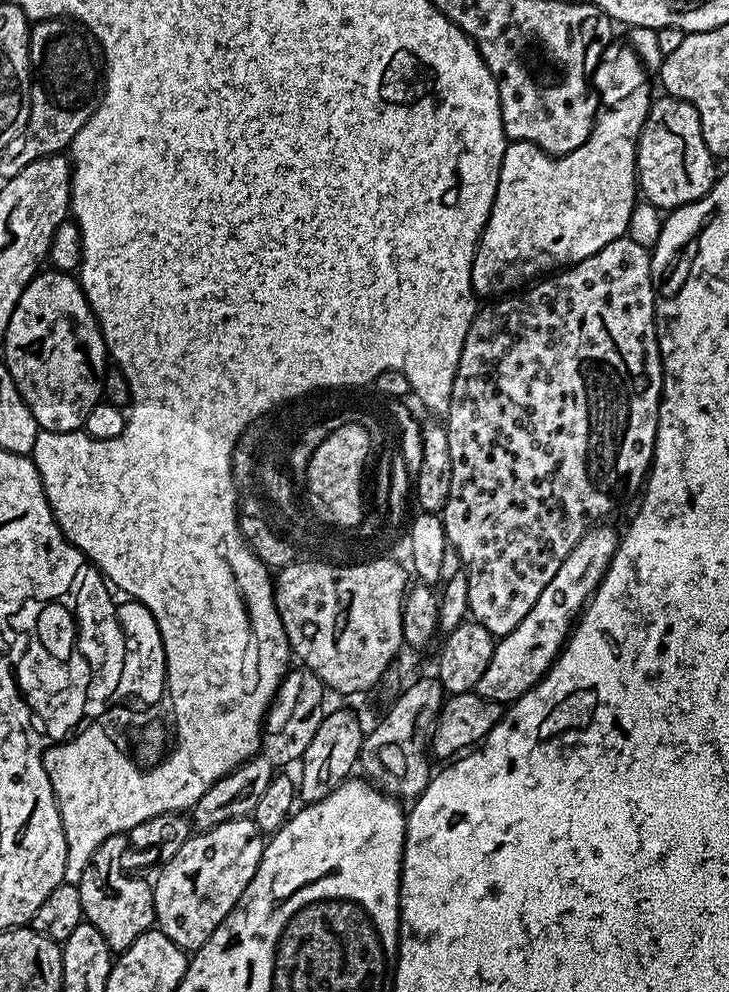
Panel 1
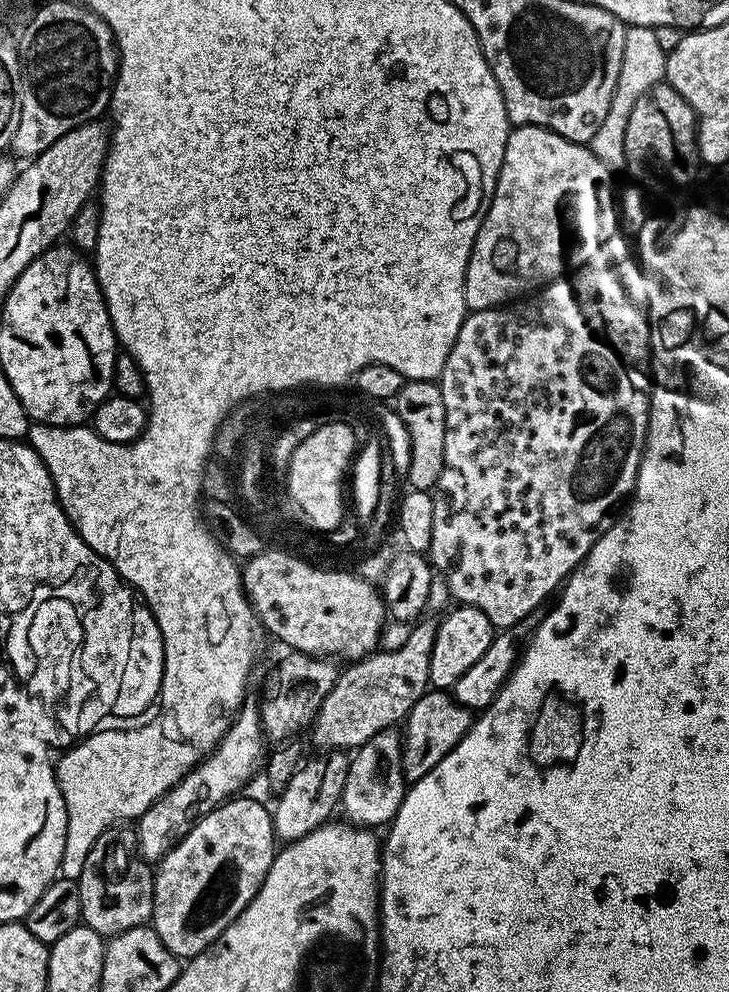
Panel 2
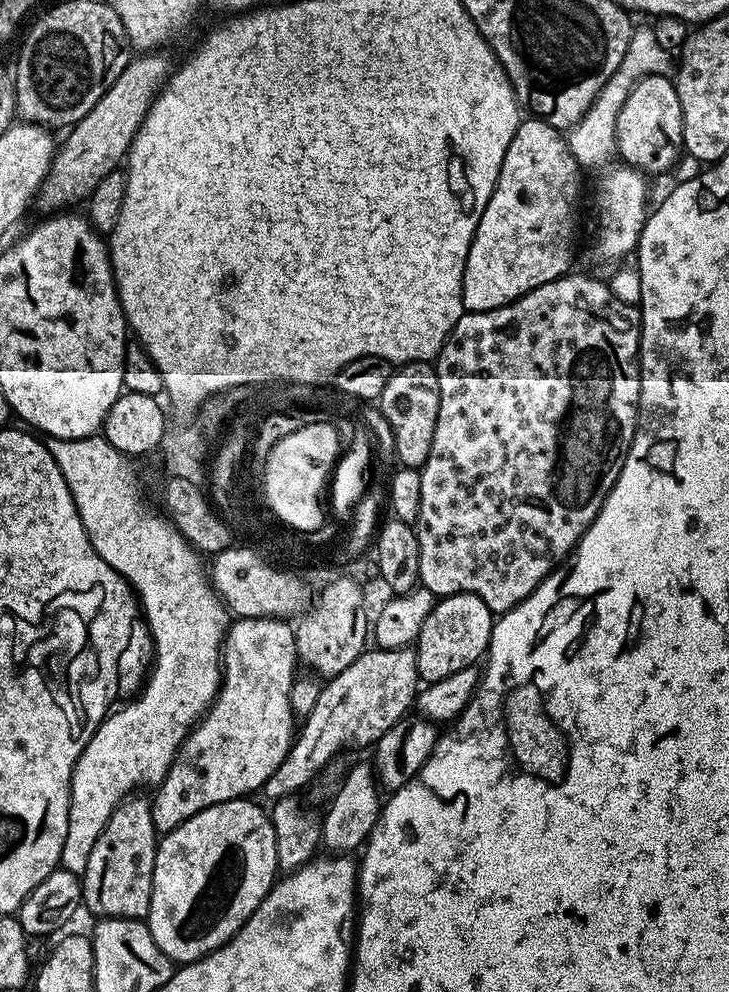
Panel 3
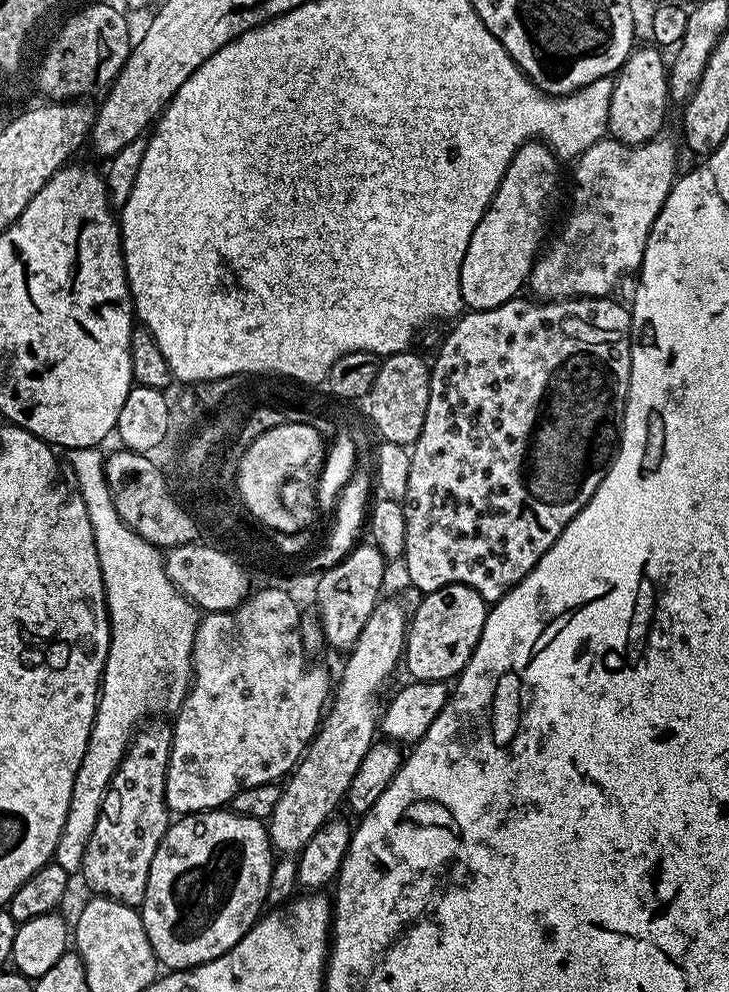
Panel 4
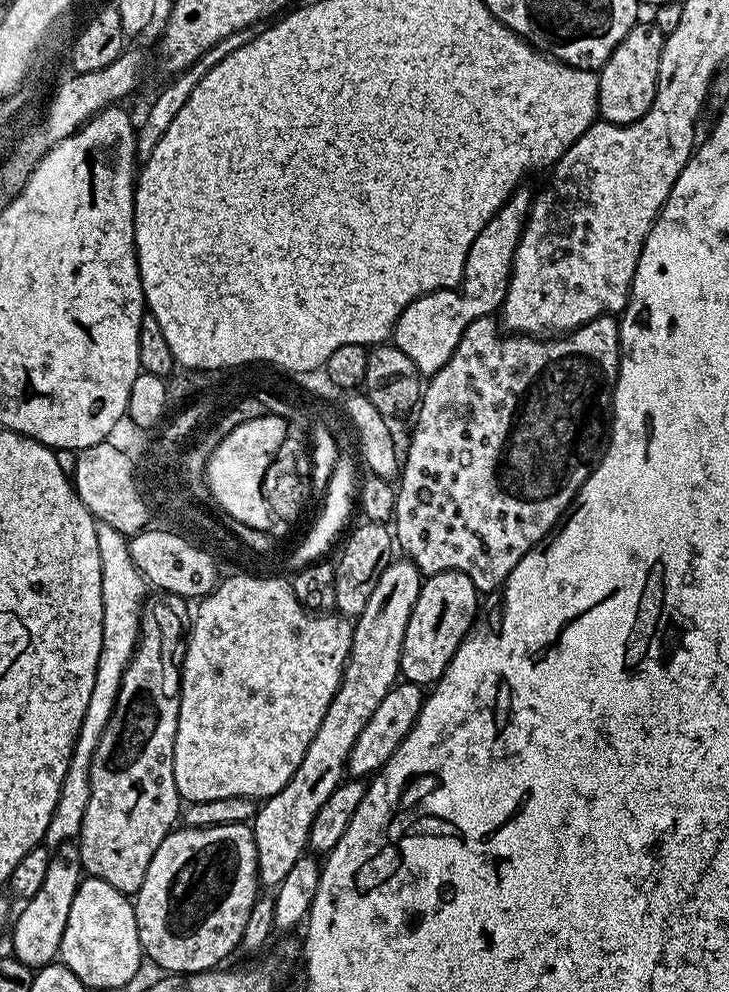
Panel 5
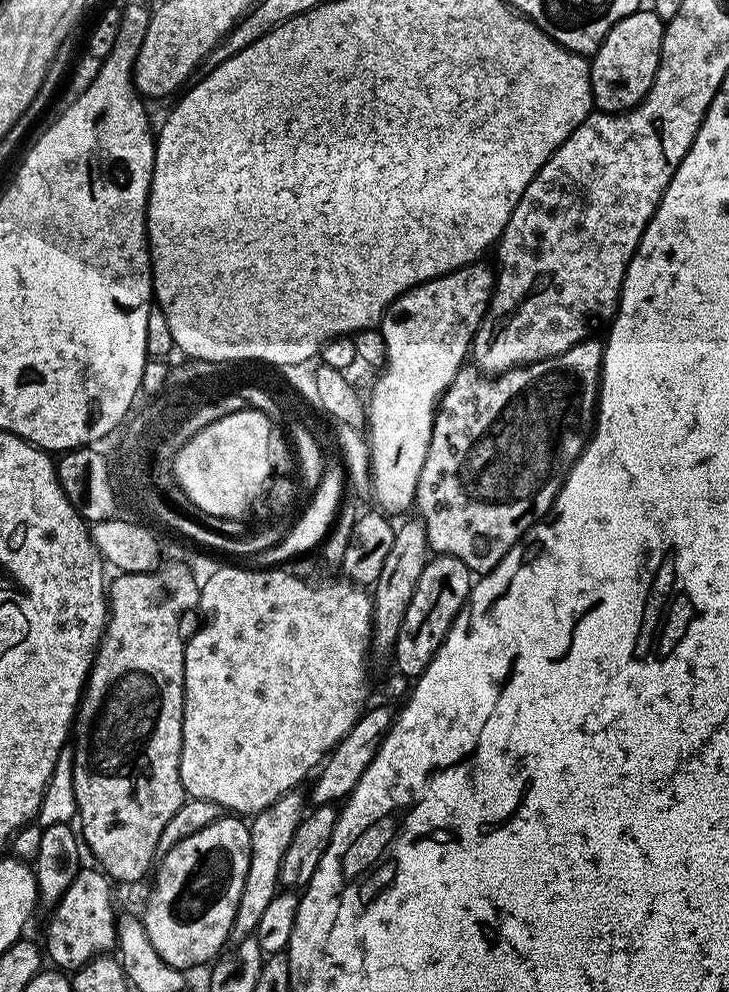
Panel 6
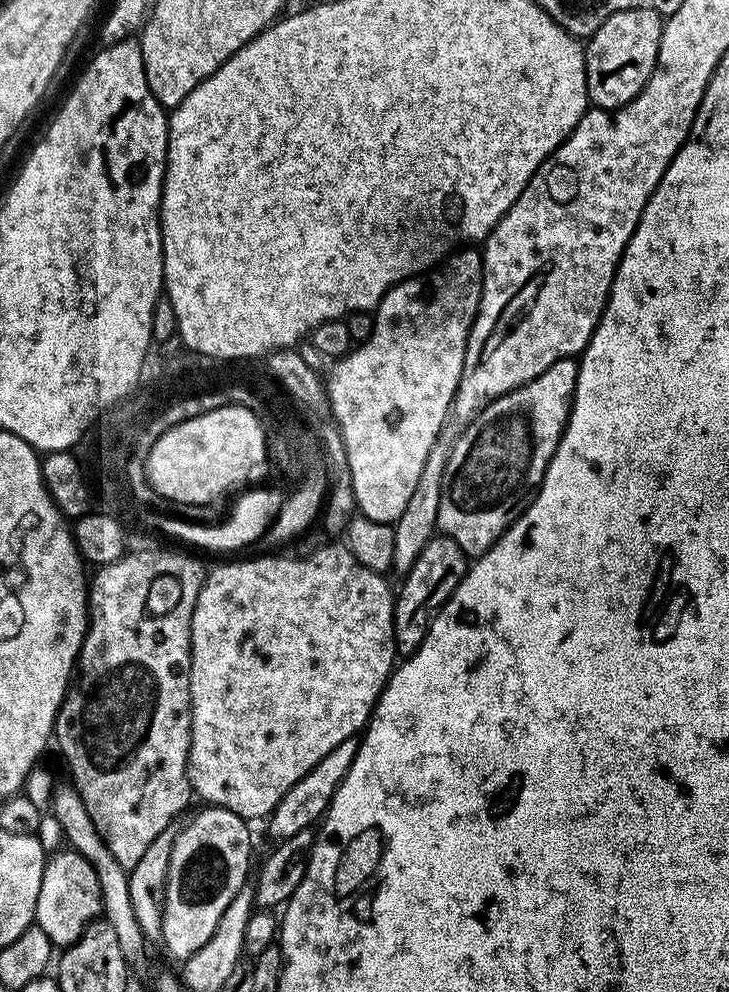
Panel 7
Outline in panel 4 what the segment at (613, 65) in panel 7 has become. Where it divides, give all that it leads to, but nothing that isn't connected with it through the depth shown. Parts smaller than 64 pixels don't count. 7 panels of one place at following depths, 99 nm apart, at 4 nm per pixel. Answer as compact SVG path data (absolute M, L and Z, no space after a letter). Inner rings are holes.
M647 47L633 50L614 76L607 135L623 144L645 144L648 140L657 139L663 133L660 131L668 116L670 97L666 56L659 47Z

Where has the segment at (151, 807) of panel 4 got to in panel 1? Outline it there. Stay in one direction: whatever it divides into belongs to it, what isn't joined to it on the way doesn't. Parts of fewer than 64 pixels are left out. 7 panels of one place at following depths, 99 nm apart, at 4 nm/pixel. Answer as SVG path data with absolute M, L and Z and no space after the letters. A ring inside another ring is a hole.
M121 834L106 838L98 850L86 862L86 870L82 870L82 878L78 885L82 894L82 910L84 920L106 938L106 946L119 954L124 952L143 932L149 931L156 924L156 907L154 906L153 885L136 876L131 876L124 869L124 855L130 852L129 837Z

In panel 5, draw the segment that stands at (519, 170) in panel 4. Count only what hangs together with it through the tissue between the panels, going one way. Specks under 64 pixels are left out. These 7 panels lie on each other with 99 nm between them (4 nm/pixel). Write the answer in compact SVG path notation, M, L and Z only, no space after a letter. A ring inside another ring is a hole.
M524 186L517 187L512 197L501 206L486 222L482 234L474 238L470 246L470 254L466 258L462 293L464 292L464 316L436 316L435 295L420 296L402 310L394 329L394 344L409 360L421 377L430 378L454 354L462 334L466 330L469 320L477 316L492 316L503 305L508 293L508 279L512 277L512 263L516 247L520 241L520 231L524 229L524 222L528 218L530 207L530 192Z

